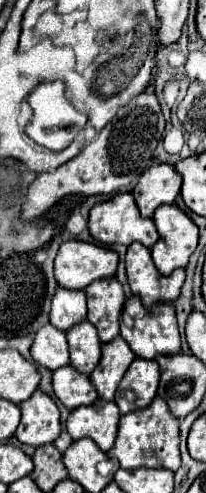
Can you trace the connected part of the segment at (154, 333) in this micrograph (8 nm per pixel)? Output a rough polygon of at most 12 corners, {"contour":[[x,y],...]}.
{"contour":[[125,302],[133,328],[121,336],[135,356],[151,360],[181,350],[173,304]]}

